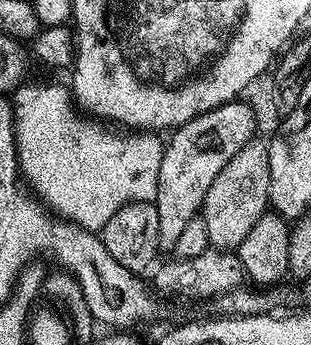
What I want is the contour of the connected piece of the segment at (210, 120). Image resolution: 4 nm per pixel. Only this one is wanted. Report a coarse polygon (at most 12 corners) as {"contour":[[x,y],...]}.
{"contour":[[228,101],[168,134],[159,163],[161,249],[201,212],[211,183],[254,140]]}

